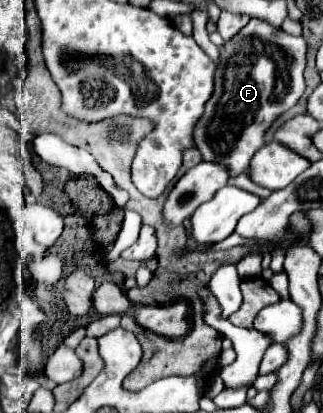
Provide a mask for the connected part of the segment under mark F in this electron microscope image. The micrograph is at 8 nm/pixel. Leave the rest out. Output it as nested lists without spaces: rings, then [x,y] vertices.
[[[251,19],[239,35],[227,41],[215,71],[215,93],[205,105],[205,115],[195,131],[195,145],[203,161],[227,163],[231,175],[245,171],[255,151],[265,145],[265,131],[281,113],[295,107],[305,93],[305,65],[305,39],[293,37],[261,19]]]

